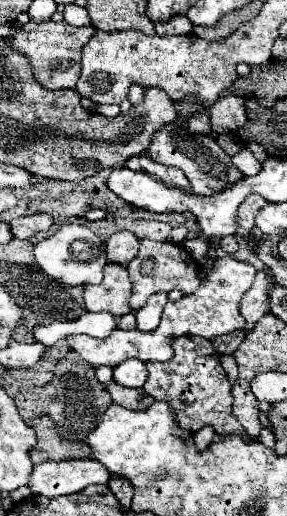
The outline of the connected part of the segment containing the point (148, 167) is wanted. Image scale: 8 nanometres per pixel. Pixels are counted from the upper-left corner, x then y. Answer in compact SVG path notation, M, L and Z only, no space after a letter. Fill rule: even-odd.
M139 155L139 165L141 165L141 169L145 173L149 173L149 175L161 179L161 181L167 181L173 187L179 187L183 191L189 191L191 189L189 187L189 181L185 179L185 175L179 169L175 169L175 167L165 167L165 165L159 165L155 161L149 161L147 155Z

